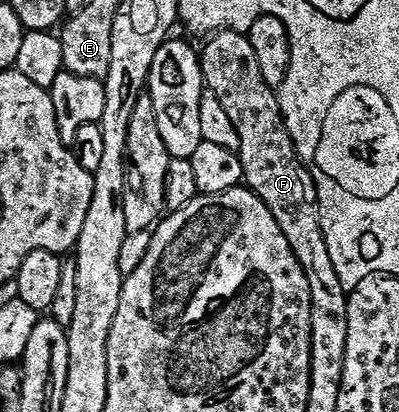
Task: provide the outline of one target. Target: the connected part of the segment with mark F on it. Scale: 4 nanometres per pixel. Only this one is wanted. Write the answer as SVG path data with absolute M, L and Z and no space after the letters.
M237 29L220 30L209 39L206 47L201 47L202 80L205 89L220 100L224 112L228 112L232 124L236 124L236 132L240 136L240 148L236 151L242 162L242 176L245 185L276 216L276 224L280 224L280 232L288 236L288 244L292 244L292 252L296 260L300 260L300 268L304 268L304 276L308 276L308 288L312 292L312 350L346 350L348 348L348 291L340 284L340 276L336 276L336 267L332 265L332 256L328 256L328 244L324 240L318 193L316 184L308 172L308 168L294 147L292 136L286 127L282 115L282 105L278 103L277 93L264 80L260 73L260 63L256 60L256 52L252 52L252 44L245 33L238 34Z

